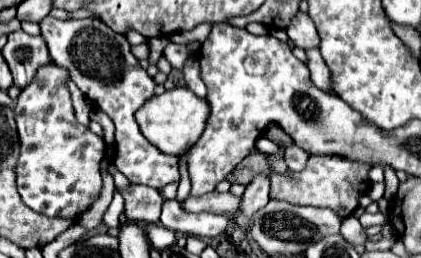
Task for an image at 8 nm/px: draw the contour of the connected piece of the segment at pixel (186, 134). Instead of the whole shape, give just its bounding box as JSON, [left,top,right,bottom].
[136,88,210,156]

